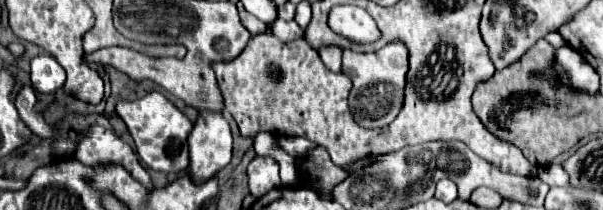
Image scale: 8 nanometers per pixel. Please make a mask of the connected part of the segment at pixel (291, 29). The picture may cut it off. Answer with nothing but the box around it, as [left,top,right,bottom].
[273,21,303,41]

